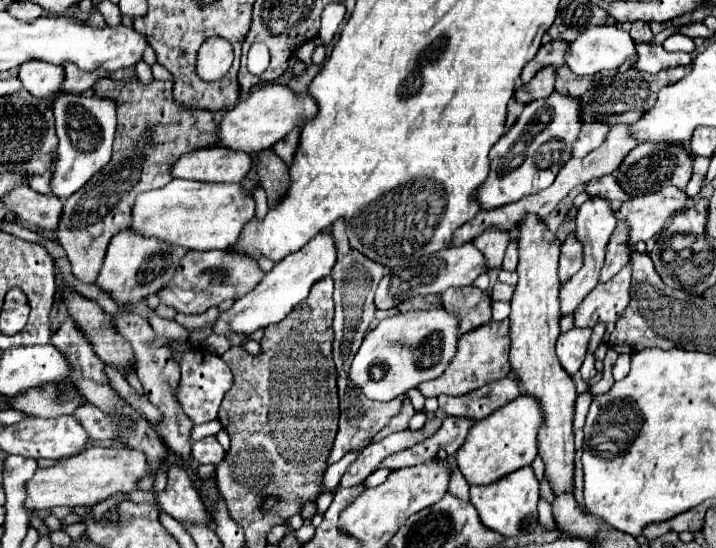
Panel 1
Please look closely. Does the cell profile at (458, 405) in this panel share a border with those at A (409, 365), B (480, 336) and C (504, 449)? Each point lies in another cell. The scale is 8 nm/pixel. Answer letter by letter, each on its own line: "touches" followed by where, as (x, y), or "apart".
A: apart
B: touches (474, 389)
C: touches (500, 406)

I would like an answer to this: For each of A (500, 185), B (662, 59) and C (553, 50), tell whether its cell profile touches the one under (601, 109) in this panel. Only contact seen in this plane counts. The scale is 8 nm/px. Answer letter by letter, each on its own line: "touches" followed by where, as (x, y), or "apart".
A: touches (582, 109)
B: touches (660, 70)
C: apart

